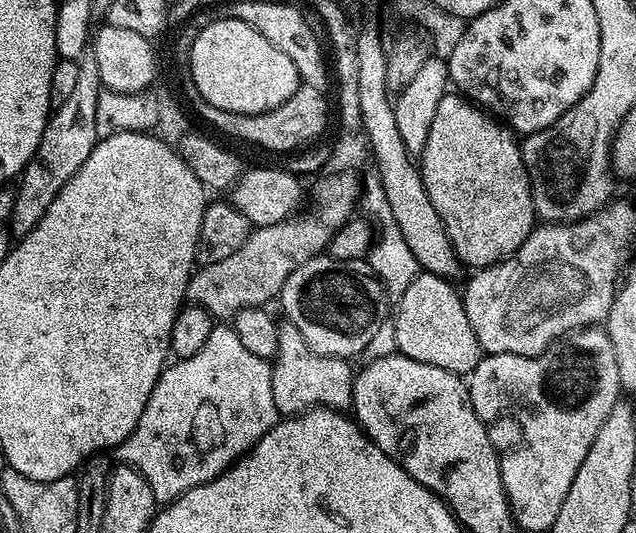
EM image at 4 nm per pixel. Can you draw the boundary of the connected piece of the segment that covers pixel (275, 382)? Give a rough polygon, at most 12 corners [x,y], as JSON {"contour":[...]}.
{"contour":[[278,322],[271,397],[278,416],[353,406],[350,360],[315,353]]}

